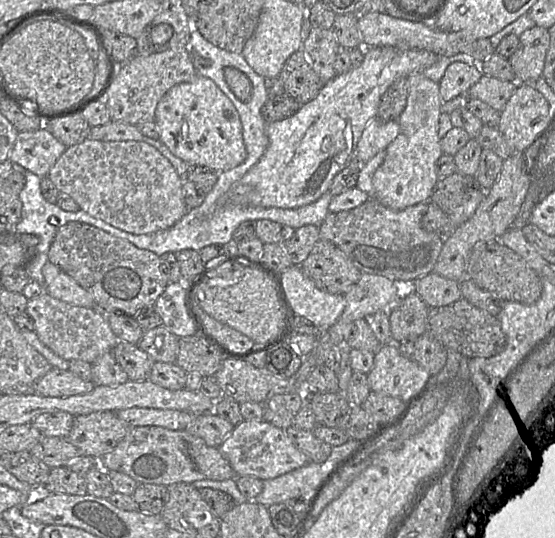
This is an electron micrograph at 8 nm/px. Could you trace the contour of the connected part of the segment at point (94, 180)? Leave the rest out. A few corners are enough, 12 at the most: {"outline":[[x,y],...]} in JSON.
{"outline":[[86,138],[47,177],[136,235],[188,210],[182,179],[141,141]]}

